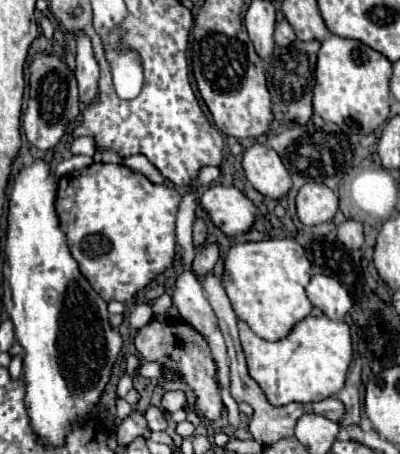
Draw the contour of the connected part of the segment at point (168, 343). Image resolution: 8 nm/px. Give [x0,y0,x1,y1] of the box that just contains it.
[136,321,224,421]

